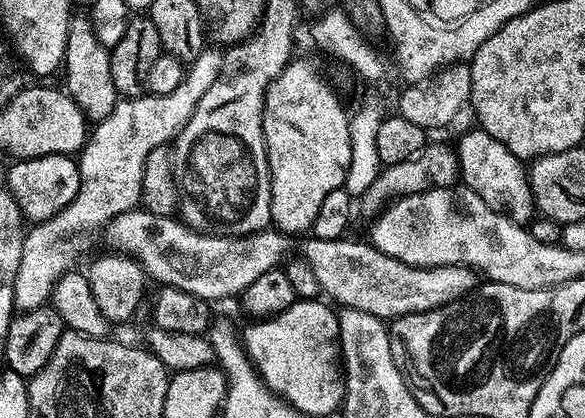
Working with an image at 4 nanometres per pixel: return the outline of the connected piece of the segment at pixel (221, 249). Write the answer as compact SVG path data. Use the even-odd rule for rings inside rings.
M144 209L119 213L104 225L103 233L109 246L106 248L129 256L145 270L152 282L154 279L157 285L183 289L183 293L195 293L195 297L210 301L240 296L255 277L263 277L263 273L280 268L294 254L294 240L276 229L250 235L204 235L202 231L188 227L180 218Z

